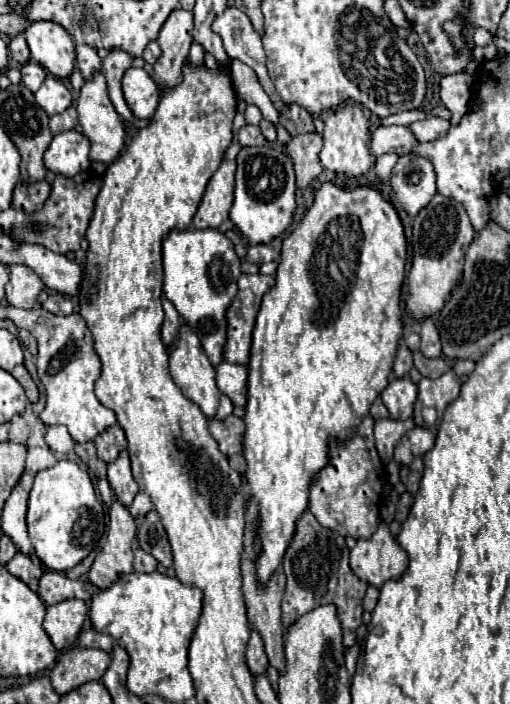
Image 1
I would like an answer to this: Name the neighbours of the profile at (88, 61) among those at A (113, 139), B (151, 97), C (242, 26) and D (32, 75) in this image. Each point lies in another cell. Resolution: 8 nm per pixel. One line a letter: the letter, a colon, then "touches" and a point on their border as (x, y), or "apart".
A: touches (92, 73)
B: apart
C: apart
D: apart

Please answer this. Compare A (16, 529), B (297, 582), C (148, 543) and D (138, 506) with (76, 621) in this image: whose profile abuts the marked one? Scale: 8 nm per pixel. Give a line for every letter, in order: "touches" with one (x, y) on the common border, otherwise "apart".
A: apart
B: apart
C: apart
D: apart

